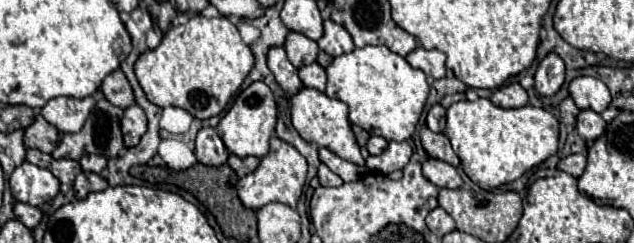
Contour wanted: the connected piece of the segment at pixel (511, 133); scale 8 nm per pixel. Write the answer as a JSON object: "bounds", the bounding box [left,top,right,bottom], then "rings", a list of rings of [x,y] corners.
{"bounds":[445,99,559,191],"rings":[[[489,99],[459,101],[447,109],[445,135],[459,155],[467,177],[481,189],[491,191],[519,179],[525,171],[557,153],[559,121],[549,111],[533,105],[503,109],[493,105]]]}

